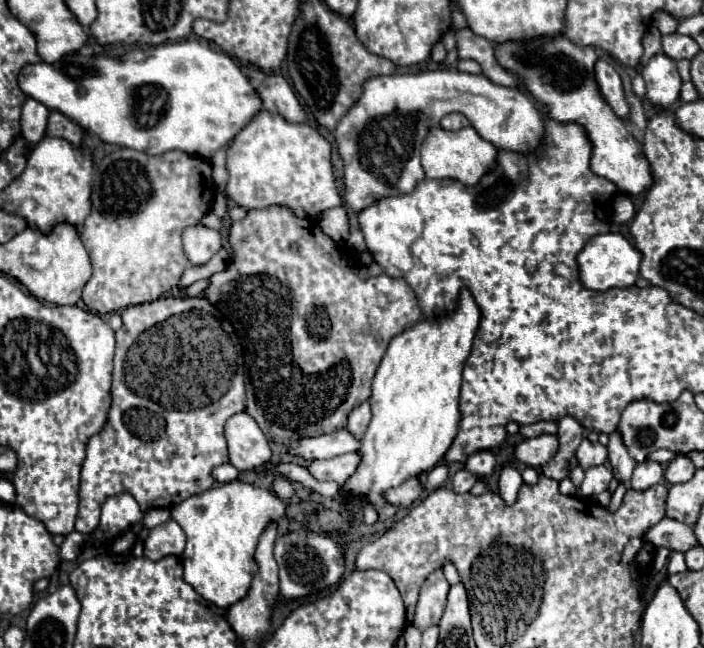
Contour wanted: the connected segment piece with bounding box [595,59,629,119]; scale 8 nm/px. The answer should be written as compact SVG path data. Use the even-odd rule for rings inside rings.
M599 59L595 63L595 81L599 85L599 93L603 95L603 99L611 105L611 109L621 119L625 119L629 115L629 107L625 103L623 87L621 87L621 79L619 79L617 71L609 63L605 63L605 61Z

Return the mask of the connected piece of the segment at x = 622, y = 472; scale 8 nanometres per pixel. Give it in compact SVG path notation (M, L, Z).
M617 431L609 435L609 445L607 445L607 449L609 449L609 461L611 461L611 467L613 467L615 479L619 479L619 483L629 485L633 467L635 467L637 463L629 457L629 453L627 453L627 449L625 449L625 445L623 445L623 441L621 441L621 437L619 437Z

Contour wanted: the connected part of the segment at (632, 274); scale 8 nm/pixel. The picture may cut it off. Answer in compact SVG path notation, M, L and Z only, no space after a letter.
M621 233L595 235L589 239L589 243L583 247L583 251L577 257L581 281L587 289L593 289L593 291L607 291L613 287L631 287L637 281L641 257L643 255L639 253L639 249L635 249L635 245L629 239L625 239Z

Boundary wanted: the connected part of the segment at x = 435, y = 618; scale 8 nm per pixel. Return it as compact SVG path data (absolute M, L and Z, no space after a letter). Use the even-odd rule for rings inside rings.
M435 569L423 583L421 593L419 593L419 603L417 603L417 611L413 617L413 625L423 631L431 625L437 625L443 609L445 609L445 599L447 599L447 591L449 591L449 583L443 577L441 569Z

